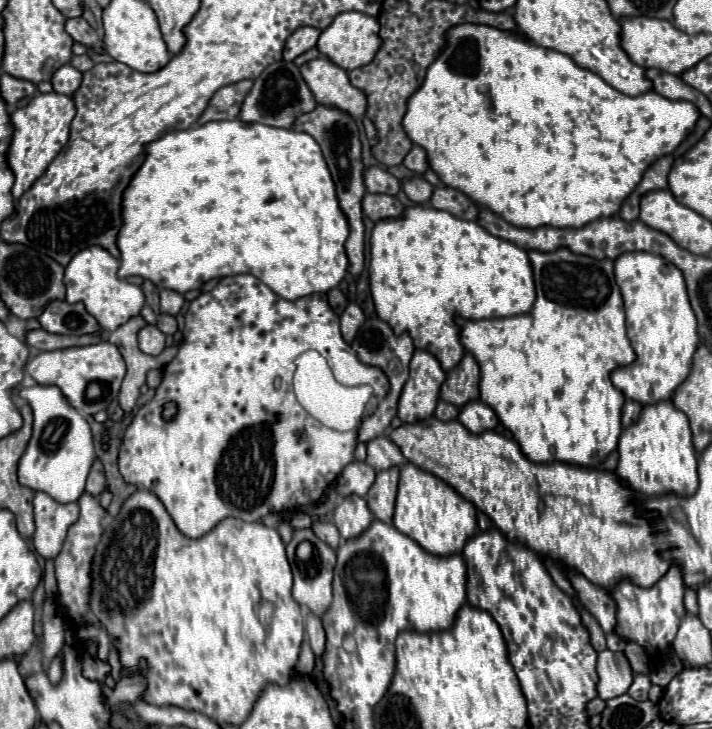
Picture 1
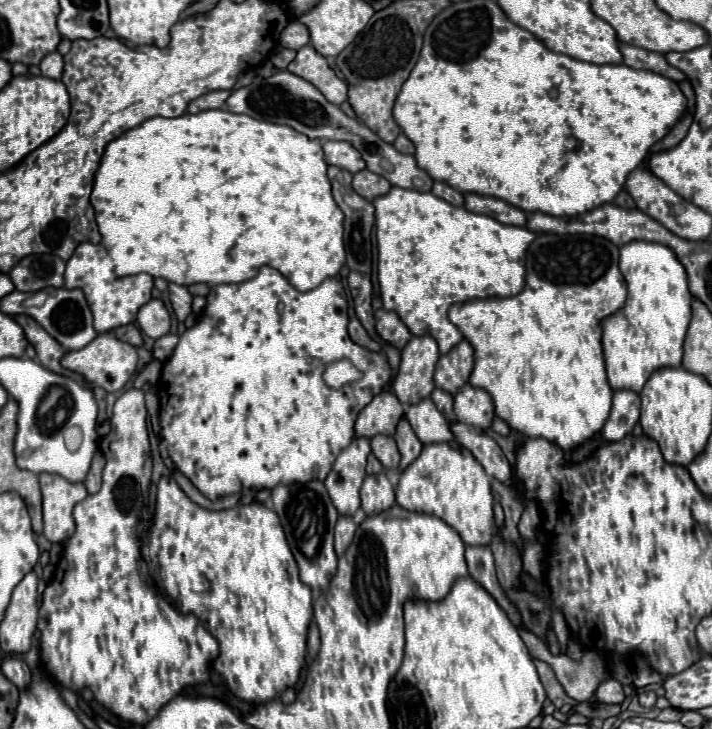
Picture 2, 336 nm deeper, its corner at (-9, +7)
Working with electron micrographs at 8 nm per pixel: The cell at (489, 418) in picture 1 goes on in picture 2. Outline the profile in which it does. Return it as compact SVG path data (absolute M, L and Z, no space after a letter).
M463 385L455 395L455 417L471 427L489 429L495 419L495 405L485 389Z

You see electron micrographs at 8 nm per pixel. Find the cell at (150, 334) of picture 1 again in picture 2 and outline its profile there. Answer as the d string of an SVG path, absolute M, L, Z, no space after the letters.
M151 299L147 305L143 305L137 315L137 325L151 339L159 339L159 337L167 335L169 327L171 327L171 319L169 319L169 313L167 313L163 301Z

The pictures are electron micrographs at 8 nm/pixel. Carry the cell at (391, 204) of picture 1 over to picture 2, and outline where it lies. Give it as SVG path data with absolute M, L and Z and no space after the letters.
M363 169L361 173L355 173L353 175L353 189L355 193L359 193L363 199L367 201L373 201L375 197L381 197L385 193L389 193L391 189L391 183L377 175L377 173L371 173L369 169Z

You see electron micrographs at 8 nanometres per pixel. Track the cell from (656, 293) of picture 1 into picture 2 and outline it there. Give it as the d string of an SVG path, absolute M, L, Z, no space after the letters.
M631 241L621 247L619 269L627 283L627 303L621 311L603 321L603 355L607 365L607 379L613 389L631 389L639 393L653 371L661 367L681 367L683 341L693 315L693 295L687 287L685 267L677 261L675 253L661 245L649 241Z

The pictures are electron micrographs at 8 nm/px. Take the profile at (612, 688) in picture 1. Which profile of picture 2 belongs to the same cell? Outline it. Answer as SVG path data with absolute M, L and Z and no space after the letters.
M613 677L605 679L603 683L599 683L595 695L597 695L597 699L601 703L607 703L607 705L611 705L611 703L623 703L625 701L623 685L617 679L613 679Z

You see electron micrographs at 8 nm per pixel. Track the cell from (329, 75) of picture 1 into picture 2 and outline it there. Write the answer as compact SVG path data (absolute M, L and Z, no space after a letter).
M305 45L303 49L299 49L297 57L289 63L287 69L313 83L329 103L341 105L347 101L347 85L329 67L327 59L313 49L313 45Z

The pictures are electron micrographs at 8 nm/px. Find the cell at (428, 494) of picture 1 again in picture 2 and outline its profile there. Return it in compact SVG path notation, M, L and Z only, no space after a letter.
M429 443L421 455L409 465L395 489L397 503L409 511L437 515L451 525L465 545L489 545L493 539L493 495L491 479L479 461L457 443Z

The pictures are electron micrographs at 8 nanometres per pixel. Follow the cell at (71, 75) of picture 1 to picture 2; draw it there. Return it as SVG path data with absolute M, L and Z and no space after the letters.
M55 51L55 53L49 53L49 55L41 61L39 69L41 69L41 75L43 75L43 77L49 77L49 79L61 79L61 77L63 77L63 69L65 69L63 55L57 53L57 51Z

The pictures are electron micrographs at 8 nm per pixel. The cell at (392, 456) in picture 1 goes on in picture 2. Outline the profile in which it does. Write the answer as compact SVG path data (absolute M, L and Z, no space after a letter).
M375 435L371 439L371 449L373 449L375 457L381 461L381 465L385 467L385 471L393 471L399 465L399 451L397 451L393 437Z

